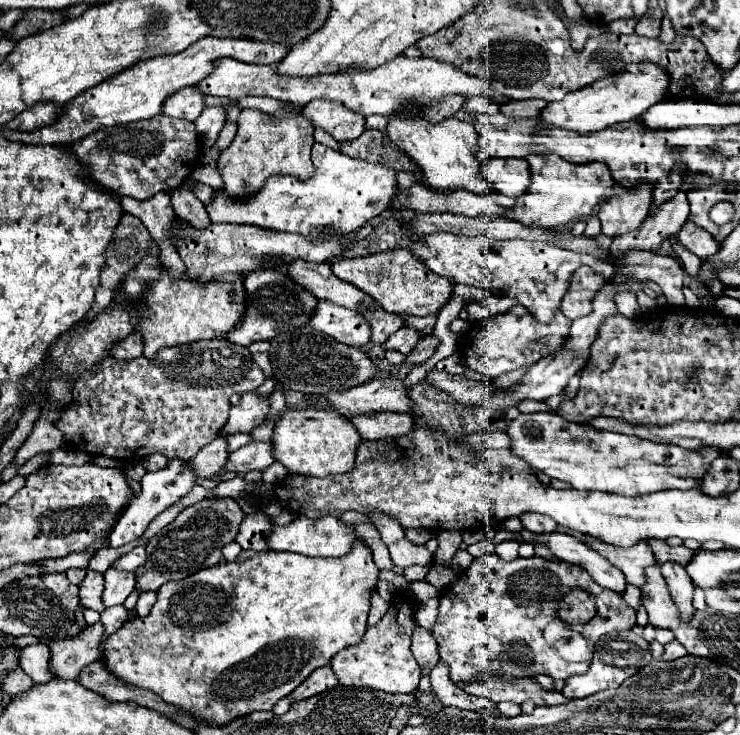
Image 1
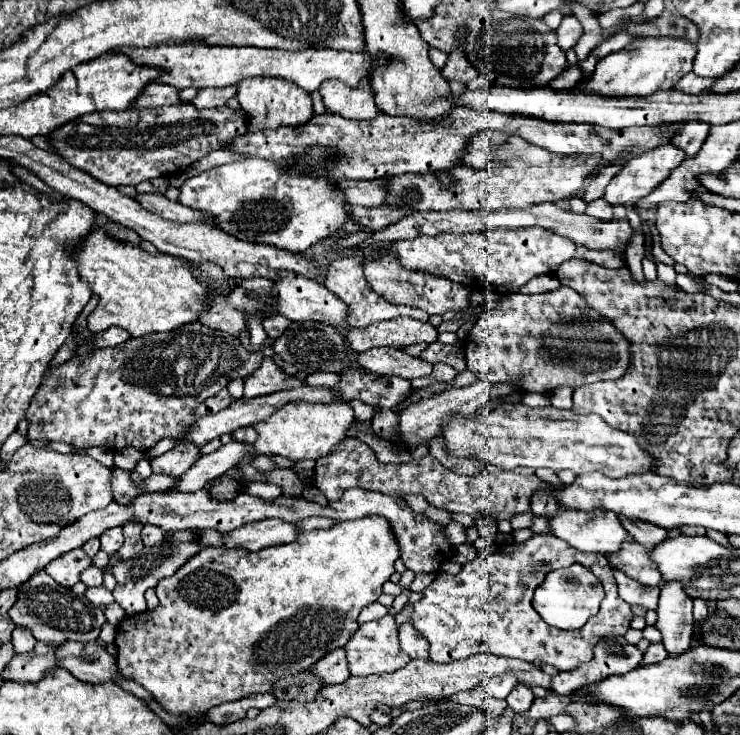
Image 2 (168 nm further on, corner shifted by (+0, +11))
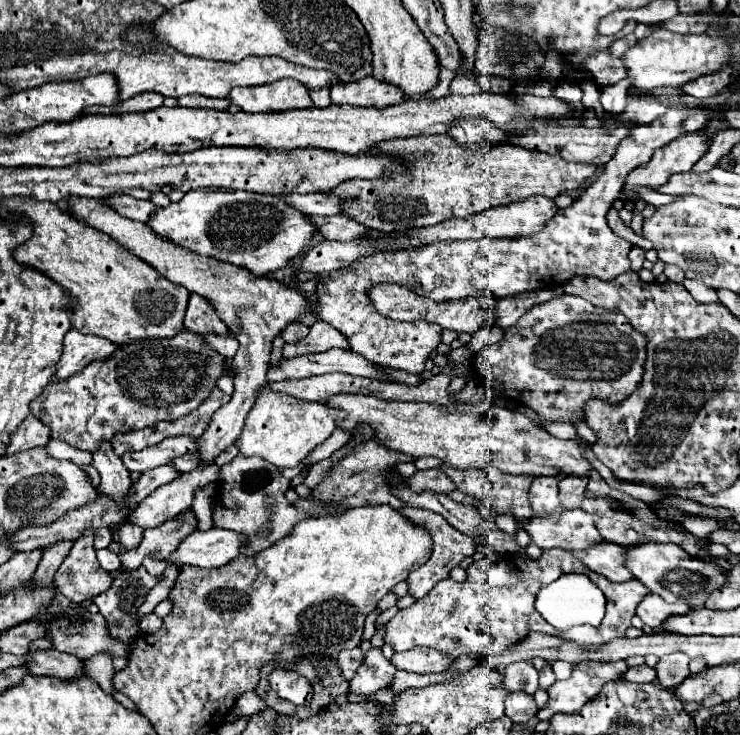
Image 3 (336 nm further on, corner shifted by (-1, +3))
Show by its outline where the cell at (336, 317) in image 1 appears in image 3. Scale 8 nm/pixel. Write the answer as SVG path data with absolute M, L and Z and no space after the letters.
M71 197L69 205L77 219L81 219L83 223L117 239L131 253L135 253L137 257L141 257L143 261L147 261L149 265L159 269L169 281L181 283L191 293L195 291L195 293L203 295L205 299L209 299L209 303L215 305L217 313L221 313L221 319L229 325L229 329L237 333L239 349L237 349L235 357L231 359L231 367L233 367L231 377L235 383L235 391L231 395L231 401L227 405L223 405L221 409L217 409L217 413L213 415L209 429L201 435L199 451L197 451L203 459L201 465L213 461L221 451L225 451L229 445L233 445L237 441L237 437L241 435L245 417L251 411L251 407L255 405L255 397L257 397L259 389L267 381L269 359L265 359L265 353L271 353L273 339L289 323L297 323L297 321L301 321L303 315L311 313L311 301L307 299L305 293L297 291L295 287L291 287L283 281L269 279L269 277L257 277L249 269L235 267L235 265L223 263L223 261L215 261L215 259L209 259L209 257L197 255L197 253L185 253L181 247L161 241L145 223L125 219L117 211L97 205L95 199Z

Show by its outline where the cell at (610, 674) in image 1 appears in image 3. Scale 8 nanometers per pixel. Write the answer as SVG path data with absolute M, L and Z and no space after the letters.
M583 661L577 663L567 681L555 681L547 693L549 703L539 709L537 719L551 719L555 713L577 713L587 701L597 697L605 683L621 681L627 671L625 661Z

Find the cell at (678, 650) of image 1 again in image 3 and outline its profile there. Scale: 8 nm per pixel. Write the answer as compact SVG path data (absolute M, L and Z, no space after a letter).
M639 665L639 667L631 667L625 673L625 679L627 681L635 681L635 683L651 683L651 681L657 679L657 673L649 665Z

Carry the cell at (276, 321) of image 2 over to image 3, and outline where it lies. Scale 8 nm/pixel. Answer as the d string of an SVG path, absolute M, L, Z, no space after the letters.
M293 323L293 325L287 325L283 331L281 331L281 337L285 343L295 343L295 341L301 341L305 335L309 333L309 327L303 325L303 323Z

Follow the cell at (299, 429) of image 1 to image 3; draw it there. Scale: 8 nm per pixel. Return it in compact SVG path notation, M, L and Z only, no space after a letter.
M261 387L257 401L245 419L237 447L245 457L259 455L277 469L297 467L315 447L327 441L327 437L335 431L337 421L343 417L345 413L341 409L333 409L325 403L297 401L285 393L269 393L269 389Z

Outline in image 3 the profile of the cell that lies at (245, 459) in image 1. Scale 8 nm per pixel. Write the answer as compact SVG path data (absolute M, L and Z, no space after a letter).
M213 461L189 473L181 473L177 479L159 487L145 501L141 501L141 505L135 507L133 517L129 517L131 523L143 529L149 529L149 527L157 527L173 519L175 515L187 511L189 505L193 503L197 489L203 489L205 485L221 479L219 471L221 467Z

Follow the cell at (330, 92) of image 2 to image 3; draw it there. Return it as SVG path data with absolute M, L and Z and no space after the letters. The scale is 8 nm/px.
M363 77L353 83L341 83L331 87L331 101L335 105L353 105L353 107L375 107L385 109L403 101L401 91L383 81L373 81L373 77Z

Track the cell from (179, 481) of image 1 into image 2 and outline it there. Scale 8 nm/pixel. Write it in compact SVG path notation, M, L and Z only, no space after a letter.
M112 527L112 529L106 529L102 535L100 535L100 549L106 551L108 555L116 553L122 545L124 537L122 537L122 527Z

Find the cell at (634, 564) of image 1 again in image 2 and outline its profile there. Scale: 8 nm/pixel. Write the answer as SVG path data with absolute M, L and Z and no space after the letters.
M560 509L550 519L550 533L578 551L602 555L616 553L624 541L632 539L614 513L576 513L574 509Z

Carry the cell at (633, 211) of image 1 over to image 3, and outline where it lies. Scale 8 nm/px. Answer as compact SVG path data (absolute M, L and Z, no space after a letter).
M697 131L683 135L669 145L657 149L651 157L649 163L635 167L623 185L623 195L629 201L637 199L635 187L647 187L647 189L657 189L669 181L673 173L685 173L689 171L705 153L707 149L707 137Z

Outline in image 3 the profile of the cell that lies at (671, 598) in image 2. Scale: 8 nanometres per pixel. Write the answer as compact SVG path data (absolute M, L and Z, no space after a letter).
M671 653L659 659L657 663L657 679L663 687L675 687L689 675L689 657L685 653Z

